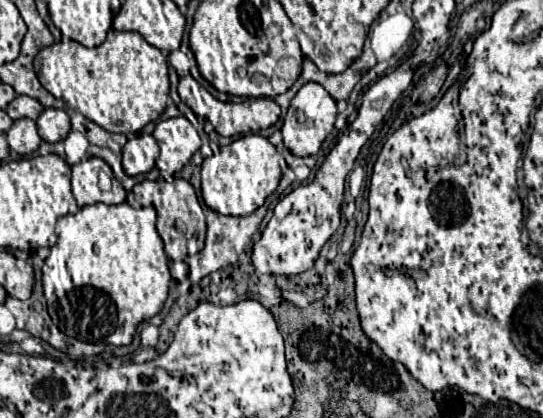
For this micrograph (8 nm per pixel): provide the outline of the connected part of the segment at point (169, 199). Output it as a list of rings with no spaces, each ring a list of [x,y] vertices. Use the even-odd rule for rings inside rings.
[[[178,178],[171,183],[145,179],[127,193],[126,201],[134,208],[154,206],[157,213],[156,229],[172,261],[184,259],[188,255],[188,241],[192,237],[196,239],[196,251],[202,249],[202,241],[206,235],[206,217],[194,188],[185,179]]]

